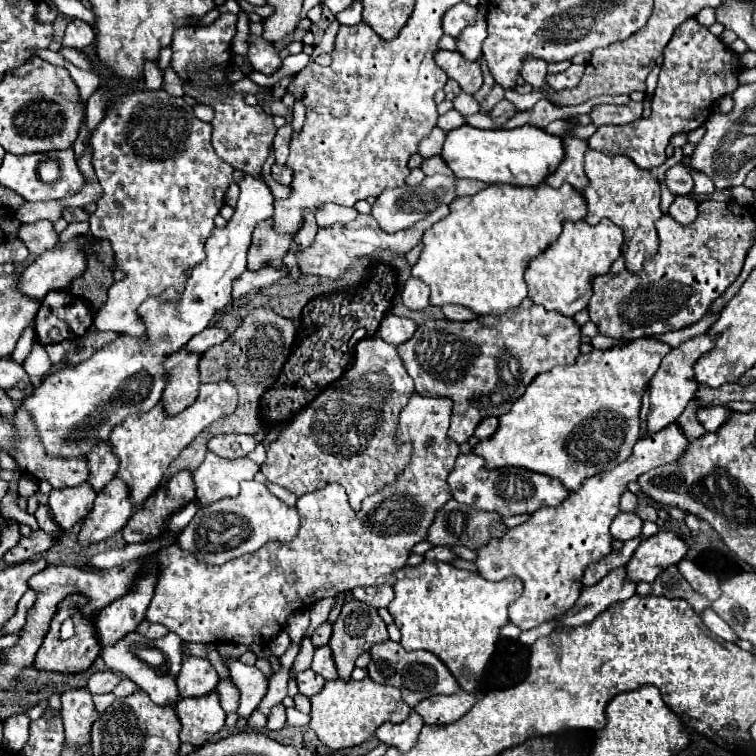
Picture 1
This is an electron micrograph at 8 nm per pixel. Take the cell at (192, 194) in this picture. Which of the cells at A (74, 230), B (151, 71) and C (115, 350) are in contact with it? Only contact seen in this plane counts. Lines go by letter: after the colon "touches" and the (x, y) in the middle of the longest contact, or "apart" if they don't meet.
A: touches (89, 228)
B: touches (154, 90)
C: touches (163, 291)

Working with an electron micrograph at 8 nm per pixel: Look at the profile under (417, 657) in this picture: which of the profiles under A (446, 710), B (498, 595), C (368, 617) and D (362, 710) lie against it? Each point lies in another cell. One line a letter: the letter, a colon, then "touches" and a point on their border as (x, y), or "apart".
A: touches (437, 694)
B: touches (423, 650)
C: touches (378, 642)
D: touches (393, 686)

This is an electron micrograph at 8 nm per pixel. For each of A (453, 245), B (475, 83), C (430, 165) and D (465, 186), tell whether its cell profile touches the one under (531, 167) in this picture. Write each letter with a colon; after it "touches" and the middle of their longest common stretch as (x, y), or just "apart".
A: touches (517, 185)
B: apart
C: touches (445, 165)
D: touches (475, 179)

